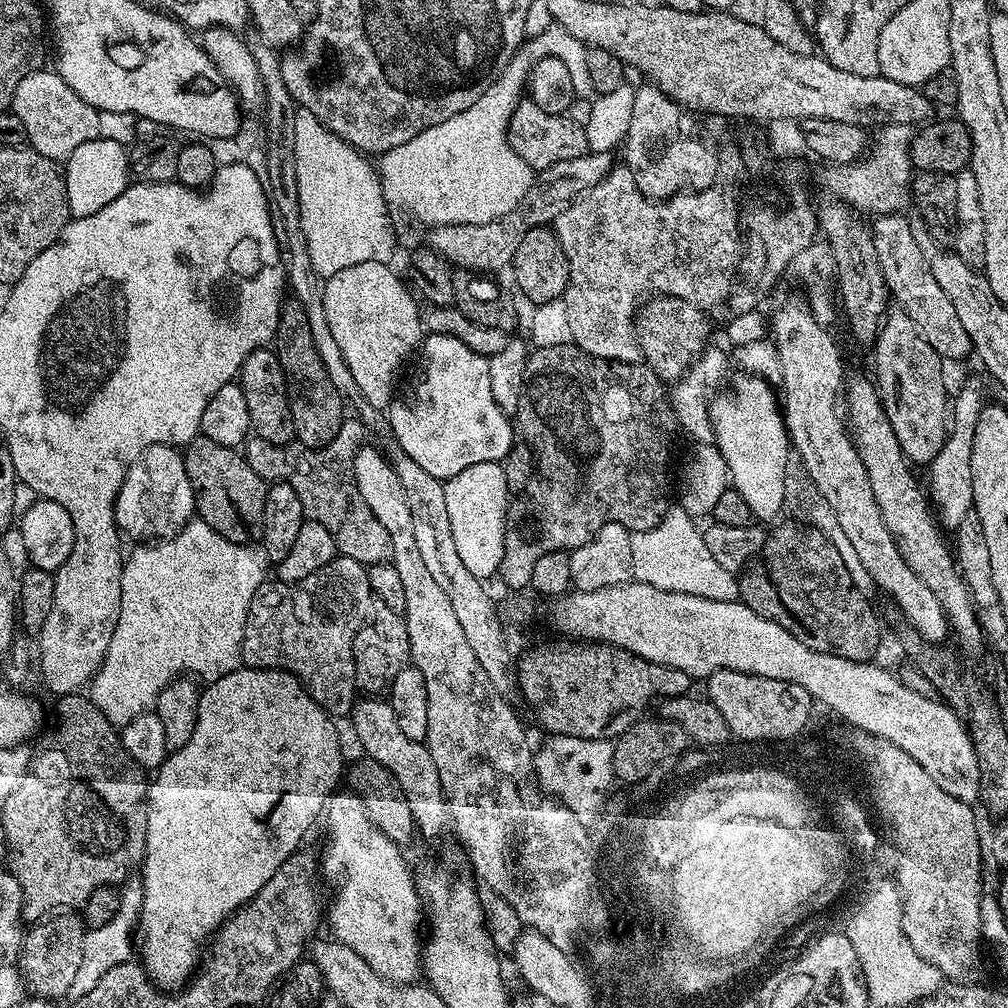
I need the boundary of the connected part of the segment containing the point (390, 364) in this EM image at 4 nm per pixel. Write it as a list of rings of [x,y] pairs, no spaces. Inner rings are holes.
[[[382,260],[358,262],[358,266],[346,266],[346,270],[338,270],[338,274],[327,277],[324,282],[324,309],[334,339],[342,349],[346,364],[350,366],[350,374],[354,374],[354,382],[358,382],[358,390],[366,402],[370,402],[370,406],[381,410],[387,409],[397,395],[396,375],[404,359],[421,347],[425,335],[424,326],[420,323],[421,305],[416,304],[417,297],[410,291],[409,285],[405,281],[404,285],[388,267]]]

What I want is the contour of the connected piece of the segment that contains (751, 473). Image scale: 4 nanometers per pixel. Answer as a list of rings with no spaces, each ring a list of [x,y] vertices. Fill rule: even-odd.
[[[740,374],[740,377],[736,381],[733,379],[732,393],[729,396],[725,394],[717,395],[716,399],[708,405],[708,413],[710,414],[710,422],[712,423],[712,435],[714,437],[714,443],[718,451],[722,454],[722,458],[726,462],[728,467],[728,478],[730,481],[731,491],[742,494],[742,499],[746,502],[746,506],[750,506],[752,511],[753,521],[767,522],[766,520],[772,520],[780,511],[784,508],[784,499],[788,496],[788,452],[790,456],[790,441],[788,438],[788,428],[784,425],[784,414],[782,411],[781,401],[778,399],[778,392],[773,385],[769,384],[767,380],[764,380],[761,376]]]

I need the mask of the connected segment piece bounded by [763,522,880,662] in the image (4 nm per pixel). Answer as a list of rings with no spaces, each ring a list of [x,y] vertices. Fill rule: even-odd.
[[[808,522],[803,524],[784,524],[781,528],[771,529],[770,535],[764,544],[763,552],[768,555],[768,568],[772,568],[772,580],[776,580],[776,588],[780,588],[780,600],[784,600],[784,604],[788,604],[788,608],[792,608],[792,612],[796,612],[796,616],[800,616],[800,620],[804,620],[804,624],[808,624],[808,628],[800,628],[800,641],[806,646],[810,646],[816,652],[825,652],[826,654],[834,654],[838,658],[846,658],[847,660],[871,661],[872,656],[876,652],[876,647],[880,644],[880,620],[876,617],[876,612],[872,609],[872,604],[866,597],[860,593],[861,585],[850,574],[850,570],[846,570],[846,562],[842,562],[841,556],[834,546],[831,545],[830,538]]]

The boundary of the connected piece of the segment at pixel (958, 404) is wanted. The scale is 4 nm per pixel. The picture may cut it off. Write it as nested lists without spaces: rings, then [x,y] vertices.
[[[972,384],[966,385],[957,394],[956,400],[954,396],[950,404],[950,427],[947,429],[938,454],[926,468],[928,472],[926,486],[930,491],[931,501],[934,503],[943,527],[948,530],[956,529],[962,522],[962,518],[966,518],[966,514],[974,510],[972,506],[974,478],[970,478],[970,454],[974,451],[974,426],[978,426],[978,418],[984,411],[985,403],[986,397]]]

